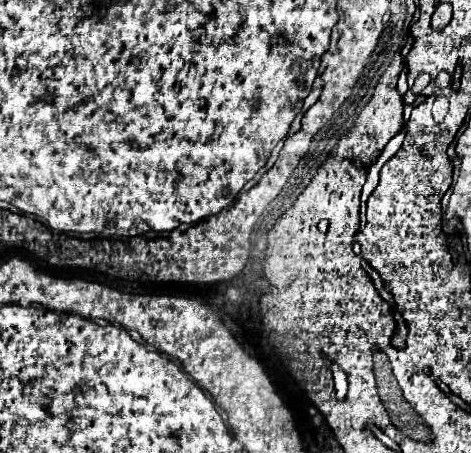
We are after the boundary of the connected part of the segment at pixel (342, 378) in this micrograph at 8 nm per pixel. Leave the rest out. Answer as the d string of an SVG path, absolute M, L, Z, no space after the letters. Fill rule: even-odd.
M331 365L337 400L343 401L348 391L347 375L336 365Z

